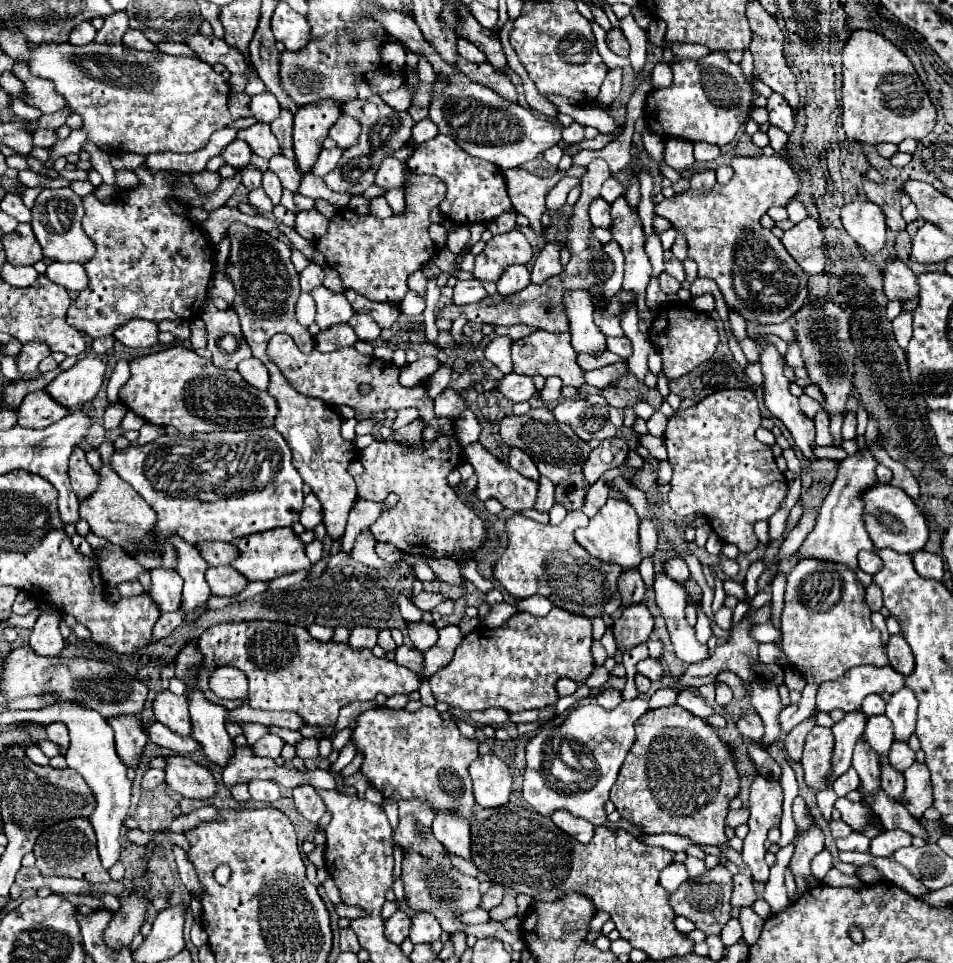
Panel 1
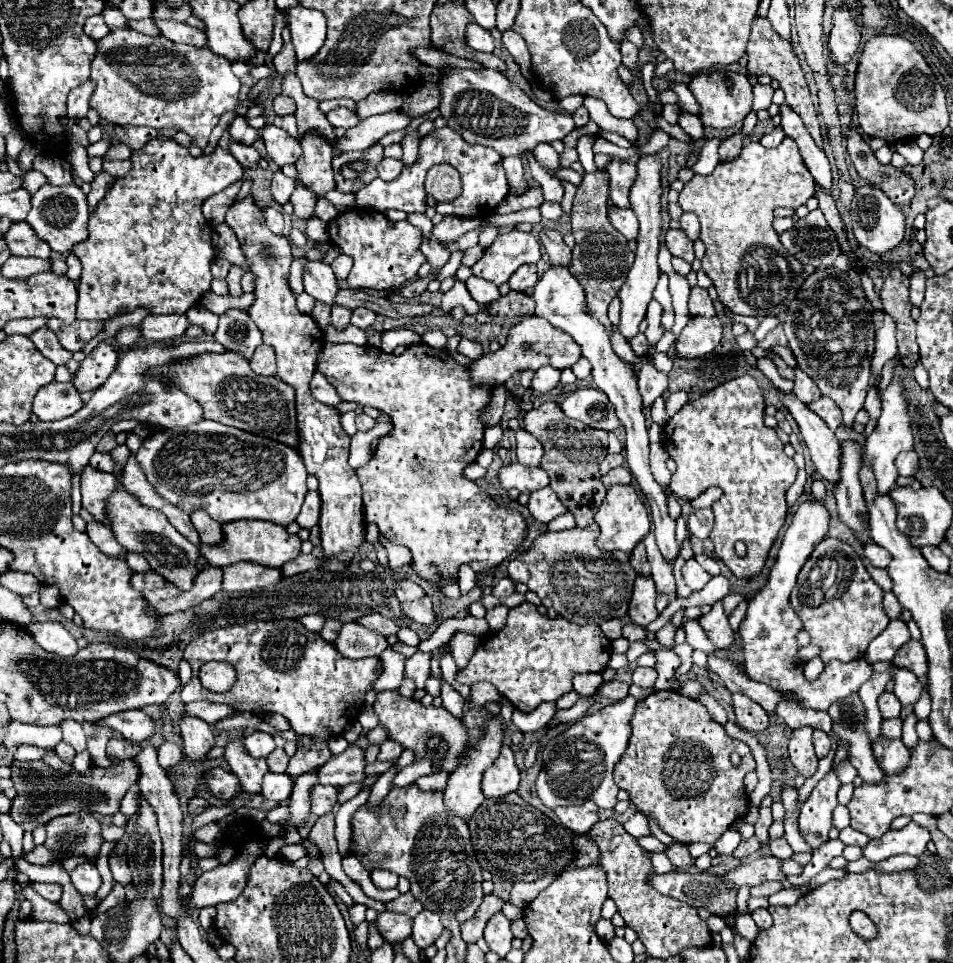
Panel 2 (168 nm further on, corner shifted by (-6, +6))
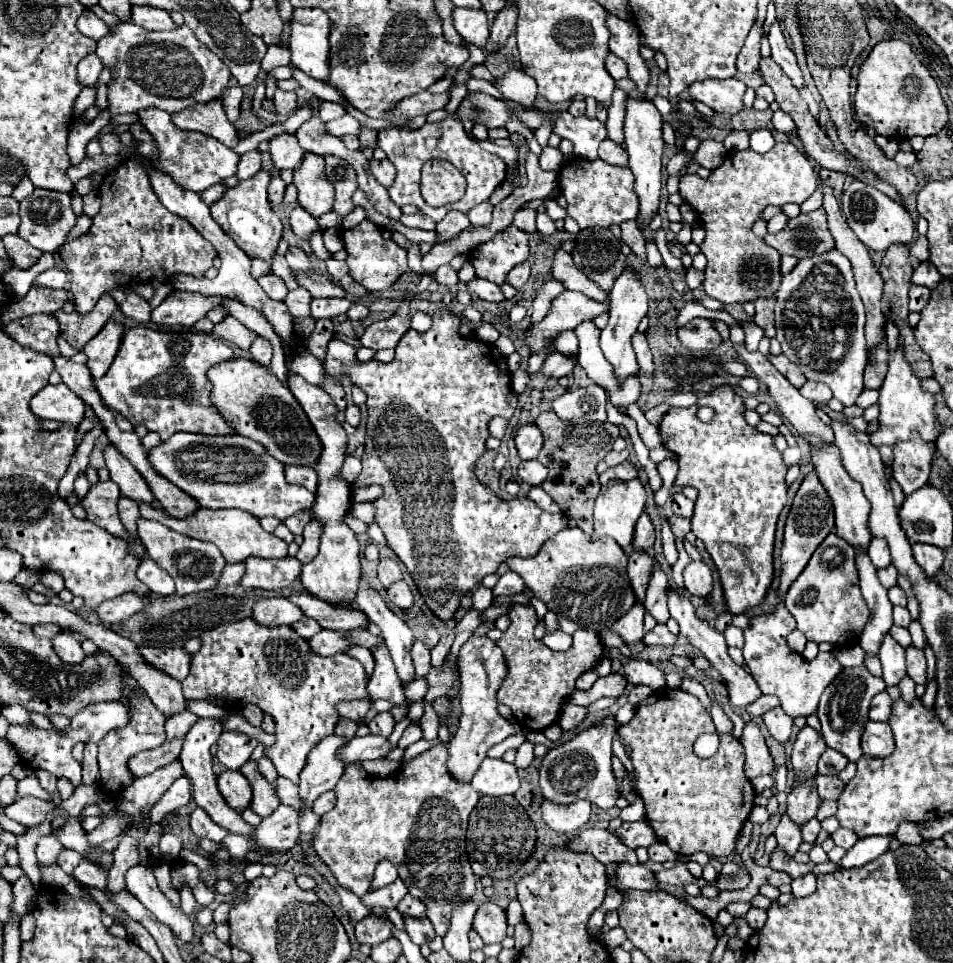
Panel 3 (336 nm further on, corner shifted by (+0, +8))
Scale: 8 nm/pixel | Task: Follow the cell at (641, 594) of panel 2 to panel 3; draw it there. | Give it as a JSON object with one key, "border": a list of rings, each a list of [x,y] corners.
{"border":[[[632,552],[628,558],[628,576],[630,576],[634,596],[640,604],[644,604],[648,572],[652,572],[652,556],[648,556],[644,552]]]}

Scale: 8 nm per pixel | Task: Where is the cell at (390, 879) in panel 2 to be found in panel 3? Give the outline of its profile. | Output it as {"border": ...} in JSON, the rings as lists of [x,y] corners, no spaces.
{"border":[[[382,860],[374,872],[374,880],[372,880],[372,890],[378,890],[378,888],[384,888],[388,884],[392,884],[394,880],[398,878],[398,872],[396,868],[388,862],[388,860]]]}

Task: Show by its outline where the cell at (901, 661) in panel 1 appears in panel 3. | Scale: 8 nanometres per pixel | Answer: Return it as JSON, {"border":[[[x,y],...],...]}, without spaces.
{"border":[[[908,646],[906,648],[906,662],[908,662],[908,676],[916,682],[916,684],[924,684],[926,682],[926,658],[924,652],[916,646]]]}

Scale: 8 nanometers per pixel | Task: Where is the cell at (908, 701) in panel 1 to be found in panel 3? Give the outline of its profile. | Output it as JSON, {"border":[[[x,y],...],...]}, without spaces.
{"border":[[[890,636],[884,638],[882,648],[880,648],[880,662],[884,670],[884,682],[888,688],[898,686],[900,680],[908,674],[906,672],[906,658],[904,658],[904,648],[896,644]]]}

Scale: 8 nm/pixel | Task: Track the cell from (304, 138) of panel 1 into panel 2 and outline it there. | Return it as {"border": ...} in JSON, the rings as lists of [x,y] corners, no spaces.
{"border":[[[306,134],[302,140],[302,150],[304,154],[296,162],[298,170],[298,184],[306,186],[314,196],[324,196],[328,190],[334,190],[334,176],[332,176],[332,146],[316,136],[316,134]]]}

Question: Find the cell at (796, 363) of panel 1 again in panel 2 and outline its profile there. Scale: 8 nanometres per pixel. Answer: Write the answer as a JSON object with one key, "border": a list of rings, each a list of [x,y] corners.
{"border":[[[767,316],[760,319],[760,324],[758,329],[755,331],[754,336],[757,341],[763,340],[768,331],[771,331],[776,326],[778,326],[779,321],[777,317]]]}

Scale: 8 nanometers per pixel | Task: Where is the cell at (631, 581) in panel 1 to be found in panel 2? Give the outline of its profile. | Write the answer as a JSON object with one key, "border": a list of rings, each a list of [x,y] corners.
{"border":[[[638,542],[638,546],[632,550],[632,554],[630,554],[630,562],[632,562],[634,570],[636,570],[640,576],[650,576],[650,564],[648,564],[646,548],[642,546],[642,542]]]}

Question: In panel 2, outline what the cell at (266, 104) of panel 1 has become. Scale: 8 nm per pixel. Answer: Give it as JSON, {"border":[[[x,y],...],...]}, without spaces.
{"border":[[[276,96],[272,106],[274,106],[274,112],[276,112],[278,116],[294,114],[294,110],[296,110],[296,106],[294,106],[294,100],[292,100],[292,98],[288,98],[288,96]]]}

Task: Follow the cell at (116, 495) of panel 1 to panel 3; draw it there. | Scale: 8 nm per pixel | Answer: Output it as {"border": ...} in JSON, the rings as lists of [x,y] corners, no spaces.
{"border":[[[138,518],[136,524],[138,524],[138,536],[140,536],[148,556],[174,578],[178,596],[200,592],[200,590],[210,590],[216,586],[216,580],[218,580],[226,562],[214,544],[182,536],[182,534],[174,532],[172,528],[160,524],[156,520]]]}

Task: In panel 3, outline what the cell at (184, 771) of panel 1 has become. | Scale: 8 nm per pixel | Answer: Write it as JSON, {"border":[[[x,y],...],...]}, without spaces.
{"border":[[[226,770],[218,776],[218,790],[232,808],[248,808],[252,800],[248,780],[234,770]]]}

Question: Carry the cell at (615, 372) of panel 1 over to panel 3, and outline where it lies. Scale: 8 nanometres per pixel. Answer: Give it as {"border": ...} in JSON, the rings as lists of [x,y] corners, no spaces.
{"border":[[[572,330],[562,332],[562,334],[556,338],[556,348],[558,348],[558,352],[564,354],[564,356],[576,356],[576,352],[578,352],[576,334],[574,334]]]}

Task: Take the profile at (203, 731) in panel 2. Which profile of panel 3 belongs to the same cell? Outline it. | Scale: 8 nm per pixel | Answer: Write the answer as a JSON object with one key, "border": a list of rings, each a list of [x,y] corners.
{"border":[[[200,718],[200,720],[190,728],[190,732],[184,736],[184,746],[182,746],[182,752],[180,752],[180,762],[182,762],[182,766],[184,766],[186,776],[188,776],[190,782],[192,782],[192,796],[194,796],[196,804],[198,804],[200,808],[204,808],[204,810],[210,814],[210,818],[212,818],[214,822],[218,822],[220,826],[228,828],[228,830],[234,832],[234,834],[252,832],[254,828],[250,828],[250,826],[240,818],[240,814],[238,814],[236,810],[232,810],[232,808],[224,802],[224,798],[220,796],[220,792],[218,792],[218,788],[216,788],[216,774],[212,772],[210,746],[218,742],[220,734],[222,734],[222,726],[220,726],[216,720],[212,720],[212,718]]]}

